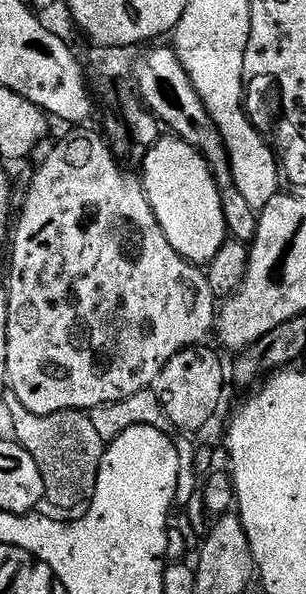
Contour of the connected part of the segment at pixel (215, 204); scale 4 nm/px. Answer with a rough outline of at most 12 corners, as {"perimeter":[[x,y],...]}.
{"perimeter":[[177,136],[140,181],[168,244],[208,264],[228,241],[205,155]]}

